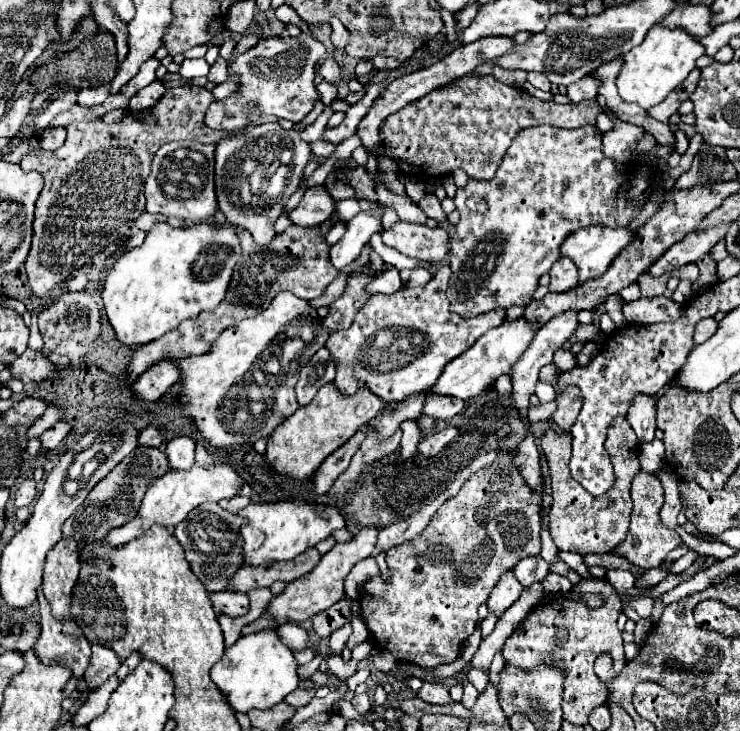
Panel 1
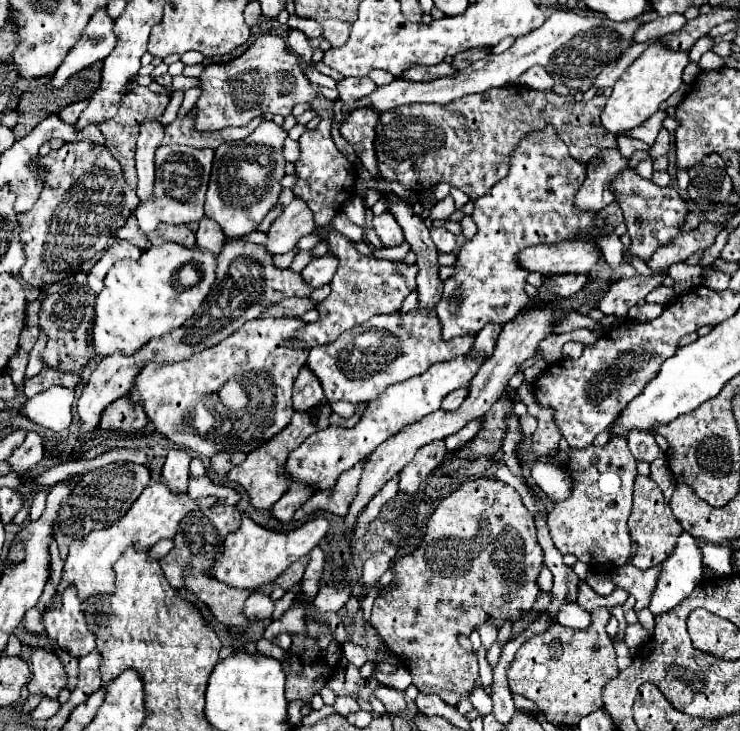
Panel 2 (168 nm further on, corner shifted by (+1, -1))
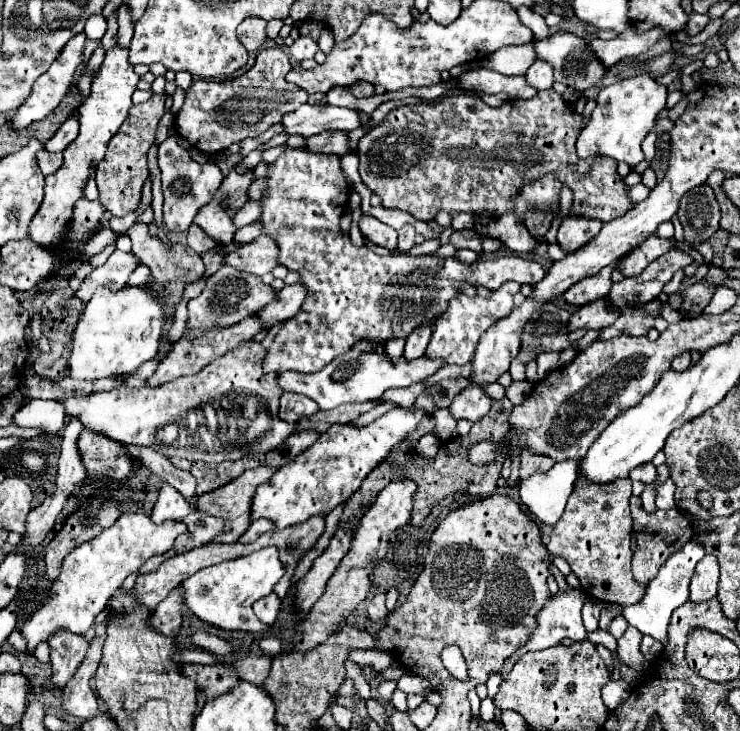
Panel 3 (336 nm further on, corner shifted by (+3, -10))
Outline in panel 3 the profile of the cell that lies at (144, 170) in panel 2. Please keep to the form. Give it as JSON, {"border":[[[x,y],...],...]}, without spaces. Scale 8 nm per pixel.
{"border":[[[135,222],[129,228],[129,238],[133,242],[133,254],[141,258],[145,266],[151,268],[153,278],[159,282],[183,280],[193,282],[205,270],[203,260],[185,244],[165,246],[161,238],[155,238],[149,232],[149,224]]]}

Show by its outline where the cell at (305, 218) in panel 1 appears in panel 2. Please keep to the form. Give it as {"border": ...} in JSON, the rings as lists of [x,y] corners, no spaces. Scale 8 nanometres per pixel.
{"border":[[[293,199],[283,209],[283,213],[271,223],[265,247],[271,255],[287,253],[295,247],[301,237],[309,235],[313,229],[315,221],[311,209],[307,209],[307,203],[303,203],[303,199]]]}

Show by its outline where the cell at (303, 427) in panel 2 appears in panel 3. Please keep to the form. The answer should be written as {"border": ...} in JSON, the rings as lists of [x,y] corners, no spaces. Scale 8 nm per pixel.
{"border":[[[259,466],[259,468],[253,468],[253,470],[245,470],[241,476],[237,476],[229,484],[199,496],[197,506],[195,506],[199,512],[205,512],[209,516],[219,516],[219,518],[225,520],[225,534],[221,534],[215,542],[237,542],[239,536],[251,526],[251,504],[253,504],[255,490],[257,490],[259,484],[269,480],[269,476],[273,476],[277,468],[279,466]]]}

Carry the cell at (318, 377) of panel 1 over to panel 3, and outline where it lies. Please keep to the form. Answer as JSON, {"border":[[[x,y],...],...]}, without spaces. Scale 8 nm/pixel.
{"border":[[[283,392],[283,396],[281,396],[279,416],[285,422],[299,422],[303,416],[311,416],[317,410],[319,410],[317,402],[313,402],[307,396],[301,396],[295,392]]]}

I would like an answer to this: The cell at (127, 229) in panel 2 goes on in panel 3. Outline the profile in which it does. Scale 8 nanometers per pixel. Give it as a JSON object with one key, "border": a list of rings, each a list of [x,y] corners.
{"border":[[[107,226],[107,228],[101,228],[101,230],[97,232],[97,238],[93,238],[93,242],[85,248],[85,256],[91,258],[91,256],[99,254],[99,252],[105,250],[109,244],[115,244],[115,240],[117,240],[117,234],[115,234],[109,226]]]}

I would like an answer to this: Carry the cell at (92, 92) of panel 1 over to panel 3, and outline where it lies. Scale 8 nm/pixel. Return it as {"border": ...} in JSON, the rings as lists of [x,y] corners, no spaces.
{"border":[[[71,116],[69,120],[65,120],[65,124],[55,132],[55,136],[45,144],[45,148],[49,152],[63,152],[75,138],[79,132],[79,122],[75,116]]]}

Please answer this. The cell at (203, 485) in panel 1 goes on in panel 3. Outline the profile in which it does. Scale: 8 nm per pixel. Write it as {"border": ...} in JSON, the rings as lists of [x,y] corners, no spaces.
{"border":[[[125,512],[109,530],[103,530],[97,538],[69,552],[63,560],[59,578],[51,586],[49,600],[21,628],[21,634],[27,640],[27,650],[33,652],[39,642],[45,642],[53,634],[53,630],[85,634],[95,624],[95,618],[105,610],[107,600],[123,580],[137,572],[149,558],[169,552],[173,548],[173,540],[186,530],[183,522],[175,524],[175,520],[165,520],[163,524],[155,524],[151,516],[143,512]]]}

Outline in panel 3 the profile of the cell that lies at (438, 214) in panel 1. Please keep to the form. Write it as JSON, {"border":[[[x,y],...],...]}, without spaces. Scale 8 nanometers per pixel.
{"border":[[[409,224],[409,226],[403,226],[399,230],[399,238],[397,249],[399,250],[409,250],[411,246],[415,245],[415,228]]]}

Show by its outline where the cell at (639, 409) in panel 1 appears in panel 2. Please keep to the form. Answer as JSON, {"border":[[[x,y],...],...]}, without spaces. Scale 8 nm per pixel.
{"border":[[[649,431],[629,433],[629,451],[637,461],[647,461],[647,463],[655,461],[661,455],[661,449],[655,443],[655,437]]]}

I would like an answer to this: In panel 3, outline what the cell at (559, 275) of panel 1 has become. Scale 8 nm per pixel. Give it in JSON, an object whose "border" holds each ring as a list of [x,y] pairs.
{"border":[[[619,260],[605,266],[605,270],[601,270],[595,276],[589,276],[585,280],[579,280],[577,284],[573,284],[565,294],[563,300],[567,306],[577,308],[577,306],[585,306],[585,302],[593,302],[597,298],[603,298],[609,294],[611,290],[611,274],[618,265]]]}

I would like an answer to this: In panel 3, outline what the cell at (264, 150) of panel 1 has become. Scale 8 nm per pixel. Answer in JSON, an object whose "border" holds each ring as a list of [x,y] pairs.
{"border":[[[253,168],[247,170],[245,174],[231,170],[223,178],[213,200],[197,212],[195,224],[199,224],[205,230],[205,234],[209,234],[219,244],[223,246],[231,244],[237,230],[233,224],[233,216],[237,214],[239,208],[243,208],[249,202],[247,190],[253,180],[255,180]]]}

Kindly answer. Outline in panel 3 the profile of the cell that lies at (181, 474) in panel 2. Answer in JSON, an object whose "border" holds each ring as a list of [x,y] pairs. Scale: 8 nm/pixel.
{"border":[[[163,482],[159,490],[159,498],[153,506],[151,518],[153,522],[165,522],[165,520],[183,520],[191,512],[189,502],[183,498],[179,490],[175,490],[169,482]]]}

